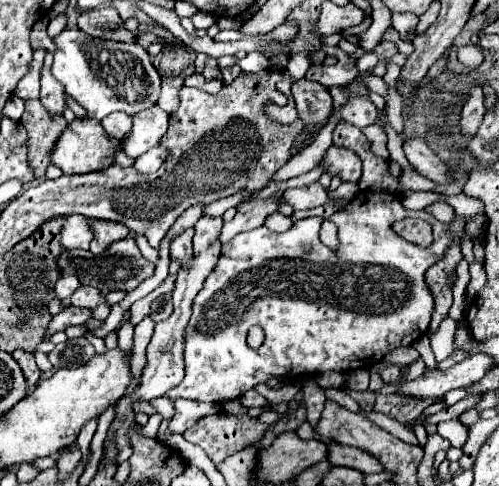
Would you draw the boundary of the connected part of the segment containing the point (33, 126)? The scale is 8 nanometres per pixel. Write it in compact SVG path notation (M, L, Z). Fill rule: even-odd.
M39 99L25 101L25 111L20 121L31 137L31 167L35 169L35 177L41 179L47 165L51 163L51 145L55 143L55 137L59 137L67 121L63 119L63 115L51 117Z

